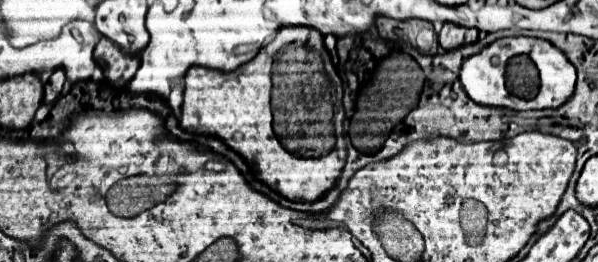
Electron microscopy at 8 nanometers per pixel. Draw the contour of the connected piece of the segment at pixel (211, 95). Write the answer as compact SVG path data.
M280 29L276 39L262 49L252 63L242 65L232 73L216 73L210 69L190 69L184 79L184 103L182 103L182 119L180 127L188 133L198 135L216 135L222 139L232 151L248 161L258 171L262 183L266 183L272 191L280 193L290 201L318 201L322 199L338 181L344 159L338 153L326 153L320 159L294 159L274 135L272 124L271 90L272 65L276 61L276 53L280 53L290 43L306 45L306 35L320 39L316 29Z

